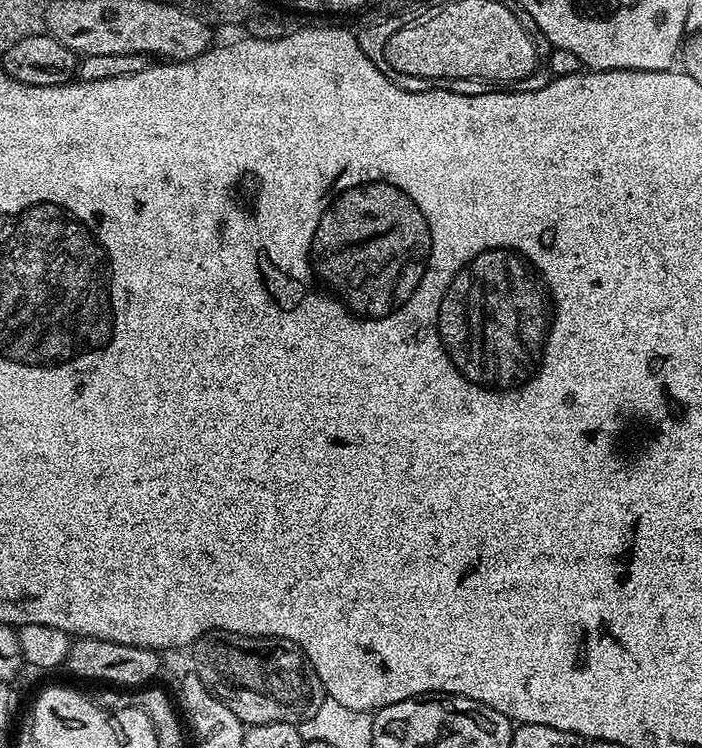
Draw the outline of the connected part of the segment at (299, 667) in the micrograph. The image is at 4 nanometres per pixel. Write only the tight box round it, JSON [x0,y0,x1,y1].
[191,632,326,725]

